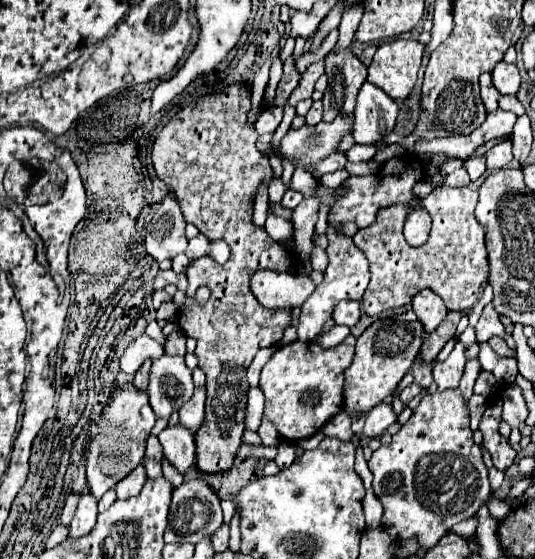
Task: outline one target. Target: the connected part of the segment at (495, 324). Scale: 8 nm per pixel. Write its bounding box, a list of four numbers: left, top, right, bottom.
[476,303,516,353]

